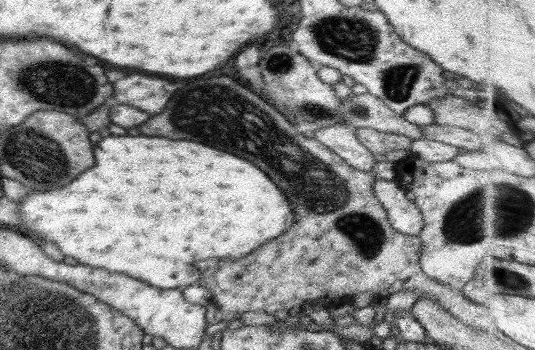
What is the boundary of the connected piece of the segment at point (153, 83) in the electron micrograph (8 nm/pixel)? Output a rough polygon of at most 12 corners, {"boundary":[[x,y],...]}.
{"boundary":[[143,74],[113,84],[110,107],[135,106],[157,114],[175,84]]}

